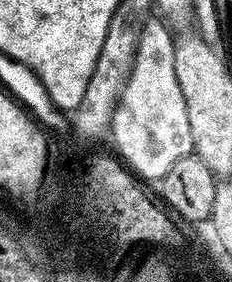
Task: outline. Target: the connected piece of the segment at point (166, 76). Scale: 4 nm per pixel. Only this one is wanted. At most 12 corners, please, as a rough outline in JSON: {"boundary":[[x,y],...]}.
{"boundary":[[148,18],[111,118],[118,158],[161,180],[192,154],[172,32]]}

